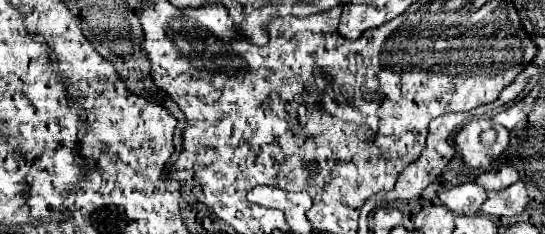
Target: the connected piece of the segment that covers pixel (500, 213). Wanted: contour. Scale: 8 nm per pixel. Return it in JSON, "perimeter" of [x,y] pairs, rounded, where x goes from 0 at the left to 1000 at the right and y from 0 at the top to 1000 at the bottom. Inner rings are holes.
{"perimeter":[[[947,774],[932,808],[895,816],[895,850],[884,876],[888,919],[903,927],[947,927],[969,885],[969,833],[958,774]]]}

